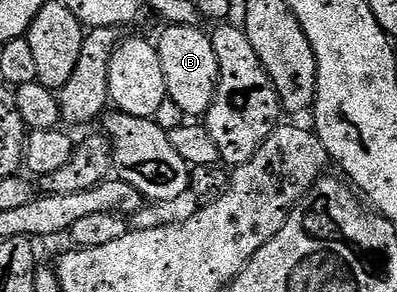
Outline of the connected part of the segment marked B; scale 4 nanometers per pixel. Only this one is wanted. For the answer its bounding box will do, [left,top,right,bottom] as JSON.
[155,25,220,118]

